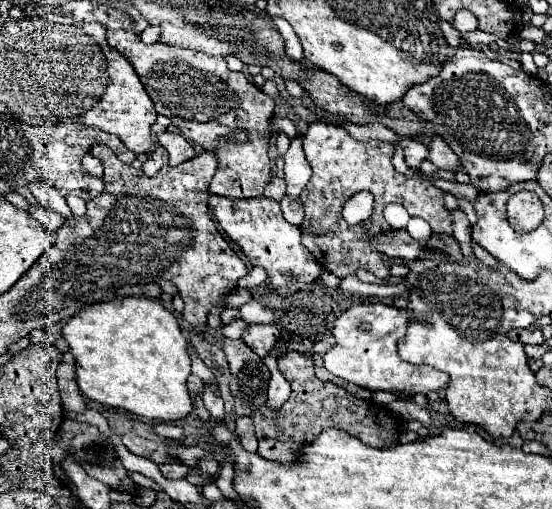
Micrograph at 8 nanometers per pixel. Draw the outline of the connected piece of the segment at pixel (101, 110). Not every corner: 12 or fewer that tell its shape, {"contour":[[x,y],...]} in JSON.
{"contour":[[96,37],[108,85],[80,123],[120,137],[136,155],[156,123],[132,63]]}

